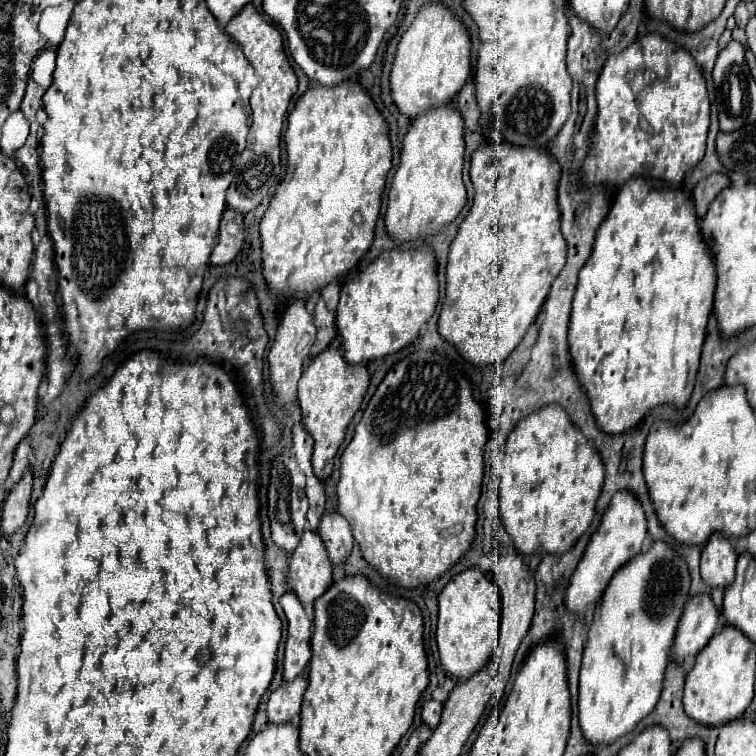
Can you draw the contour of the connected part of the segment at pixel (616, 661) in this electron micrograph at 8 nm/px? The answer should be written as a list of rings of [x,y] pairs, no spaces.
[[[656,541],[648,553],[636,555],[614,575],[614,581],[610,581],[602,597],[602,603],[594,613],[580,669],[578,719],[584,739],[590,741],[592,745],[608,745],[620,739],[622,735],[634,731],[636,725],[658,703],[664,681],[664,669],[670,661],[672,639],[684,603],[688,599],[688,587],[690,587],[690,575],[684,559],[664,541]]]

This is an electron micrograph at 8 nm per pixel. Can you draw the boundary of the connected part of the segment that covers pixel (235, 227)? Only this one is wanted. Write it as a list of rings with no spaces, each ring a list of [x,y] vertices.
[[[234,209],[224,211],[222,221],[220,221],[220,239],[210,257],[212,265],[228,265],[242,249],[242,243],[244,243],[242,219],[244,215],[238,211],[234,213]]]

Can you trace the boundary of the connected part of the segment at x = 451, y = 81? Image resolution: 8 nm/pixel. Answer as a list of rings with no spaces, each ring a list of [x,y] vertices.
[[[424,7],[402,35],[390,75],[392,99],[398,111],[410,119],[450,103],[470,77],[470,37],[464,25],[444,7]]]

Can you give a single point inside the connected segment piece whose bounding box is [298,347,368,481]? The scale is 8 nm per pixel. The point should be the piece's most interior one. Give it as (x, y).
(330, 392)

